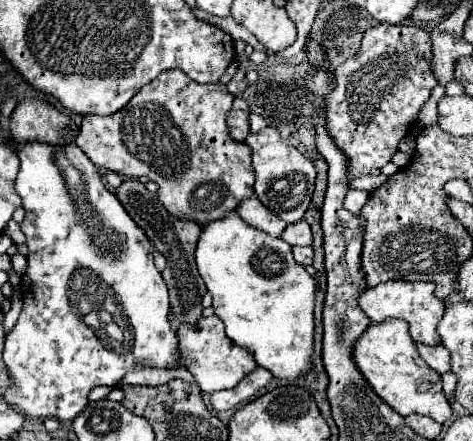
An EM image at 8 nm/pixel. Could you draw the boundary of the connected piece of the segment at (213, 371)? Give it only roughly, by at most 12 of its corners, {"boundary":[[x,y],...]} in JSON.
{"boundary":[[217,315],[181,323],[179,351],[203,393],[257,365]]}

